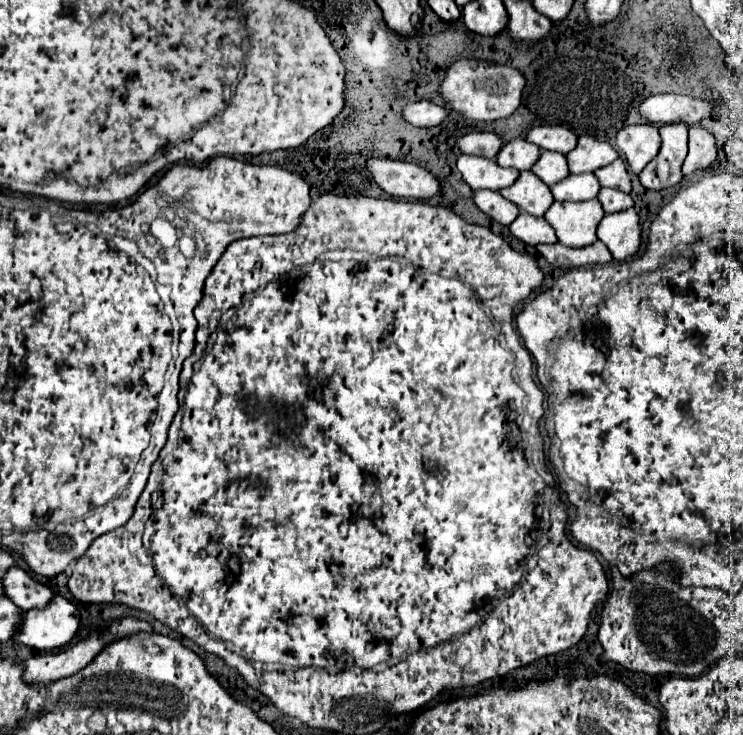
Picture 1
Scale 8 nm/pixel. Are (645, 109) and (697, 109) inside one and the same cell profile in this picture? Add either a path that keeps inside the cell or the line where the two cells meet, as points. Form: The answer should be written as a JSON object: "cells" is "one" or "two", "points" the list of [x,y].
{"cells":"one","points":[[698,106]]}

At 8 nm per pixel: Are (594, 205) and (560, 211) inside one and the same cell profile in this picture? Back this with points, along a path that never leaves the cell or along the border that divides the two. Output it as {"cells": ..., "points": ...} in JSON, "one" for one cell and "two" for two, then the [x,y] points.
{"cells":"one","points":[[562,214]]}

